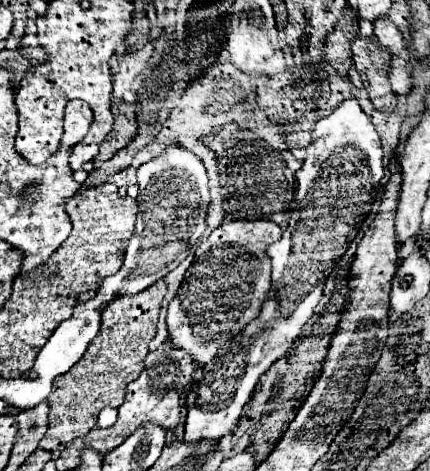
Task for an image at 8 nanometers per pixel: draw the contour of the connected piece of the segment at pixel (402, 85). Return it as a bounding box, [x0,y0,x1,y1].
[389,63,411,97]

